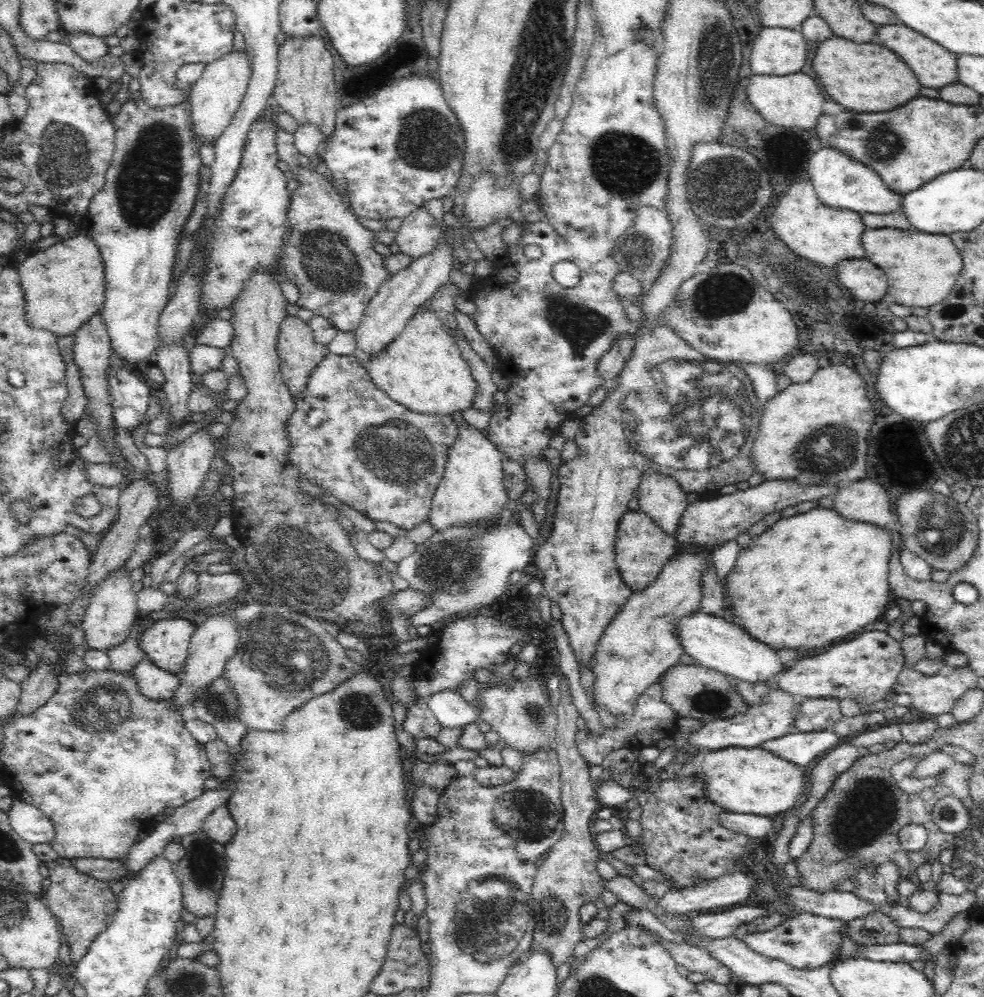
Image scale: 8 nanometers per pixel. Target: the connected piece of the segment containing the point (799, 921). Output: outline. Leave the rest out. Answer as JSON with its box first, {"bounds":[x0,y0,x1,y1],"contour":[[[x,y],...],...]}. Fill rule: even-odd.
{"bounds":[742,913,850,970],"contour":[[[798,913],[785,917],[778,928],[772,928],[764,933],[748,932],[742,942],[754,953],[782,960],[793,968],[810,970],[824,966],[830,960],[838,959],[843,939],[850,937],[849,926],[850,922],[818,917],[811,913]],[[754,938],[762,938],[762,944],[750,944],[754,942]]]}

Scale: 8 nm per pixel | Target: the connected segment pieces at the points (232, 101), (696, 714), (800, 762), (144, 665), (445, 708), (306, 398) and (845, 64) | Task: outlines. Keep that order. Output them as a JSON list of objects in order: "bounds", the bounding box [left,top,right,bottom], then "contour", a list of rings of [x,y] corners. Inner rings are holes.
[{"bounds":[188,52,250,144],"contour":[[[232,52],[224,58],[210,62],[205,65],[202,76],[190,89],[188,100],[190,119],[192,119],[194,137],[202,144],[216,142],[221,137],[222,131],[230,124],[250,80],[249,61],[246,52]]]},{"bounds":[659,663,751,723],"contour":[[[697,663],[691,666],[676,665],[666,671],[659,680],[663,686],[663,700],[671,706],[678,718],[696,718],[709,723],[716,719],[728,720],[736,715],[743,715],[751,707],[736,687],[730,684],[728,676],[703,668]]]},{"bounds":[762,729,840,768],"contour":[[[832,729],[790,732],[783,737],[767,740],[762,746],[791,764],[807,768],[812,760],[819,759],[822,752],[834,748],[839,738],[840,735]]]},{"bounds":[131,659,181,700],"contour":[[[142,659],[131,671],[134,682],[138,683],[140,692],[150,700],[167,700],[172,698],[174,690],[181,685],[179,675],[166,673],[153,662]]]},{"bounds":[426,688,476,729],"contour":[[[451,688],[430,692],[426,696],[426,707],[442,729],[453,729],[476,720],[474,709],[466,703],[460,693]]]},{"bounds":[287,352,458,532],"contour":[[[329,352],[312,371],[307,384],[304,394],[295,400],[294,414],[287,422],[290,460],[302,477],[365,517],[394,524],[405,532],[428,521],[434,493],[448,462],[450,438],[458,436],[453,418],[444,414],[421,414],[394,402],[375,386],[354,355]]]},{"bounds":[812,37,923,112],"contour":[[[840,37],[823,40],[816,50],[812,70],[830,98],[854,112],[891,111],[902,106],[902,102],[921,96],[923,87],[914,74],[910,74],[906,62],[902,62],[898,55],[890,54],[890,49],[877,43],[856,43]]]}]

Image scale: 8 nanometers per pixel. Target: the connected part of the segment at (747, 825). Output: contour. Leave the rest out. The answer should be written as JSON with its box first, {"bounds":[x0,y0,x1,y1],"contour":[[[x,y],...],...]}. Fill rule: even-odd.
{"bounds":[719,811,774,839],"contour":[[[726,811],[719,816],[722,826],[732,832],[746,834],[749,837],[764,839],[774,830],[774,821],[769,816],[759,814],[736,814]]]}

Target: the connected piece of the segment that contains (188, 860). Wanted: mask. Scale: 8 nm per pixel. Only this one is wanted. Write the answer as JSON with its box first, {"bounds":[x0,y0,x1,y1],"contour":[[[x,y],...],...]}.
{"bounds":[173,834,226,918],"contour":[[[205,834],[184,835],[179,842],[186,849],[185,857],[174,865],[173,871],[177,877],[183,895],[183,909],[197,918],[215,918],[217,902],[222,892],[226,874],[226,864],[223,862],[223,844],[214,842]]]}

